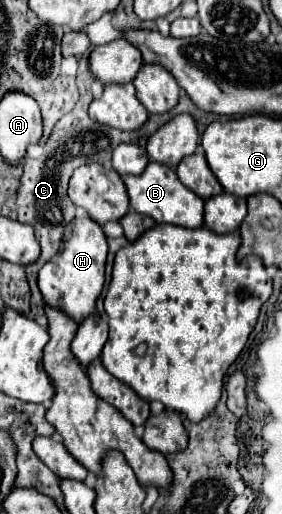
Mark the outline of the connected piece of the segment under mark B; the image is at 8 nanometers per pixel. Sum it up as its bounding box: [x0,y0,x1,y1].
[125,161,203,229]

